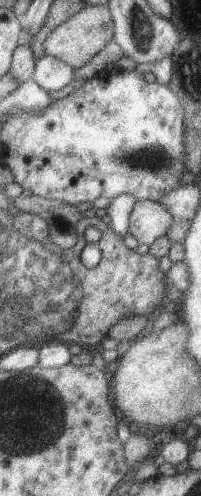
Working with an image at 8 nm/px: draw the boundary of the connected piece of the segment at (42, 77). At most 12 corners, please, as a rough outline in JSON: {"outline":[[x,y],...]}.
{"outline":[[44,54],[35,61],[33,80],[56,91],[73,79],[62,60]]}

